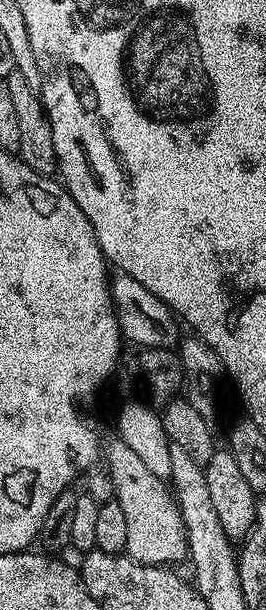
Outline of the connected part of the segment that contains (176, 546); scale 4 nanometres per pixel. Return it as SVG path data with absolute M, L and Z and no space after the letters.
M117 447L107 455L110 464L108 474L114 484L114 496L124 507L124 516L128 519L128 543L126 553L133 561L145 565L173 566L173 561L185 562L188 557L186 547L186 528L182 522L182 512L173 492L163 478L152 475L148 466L136 459L136 451Z

